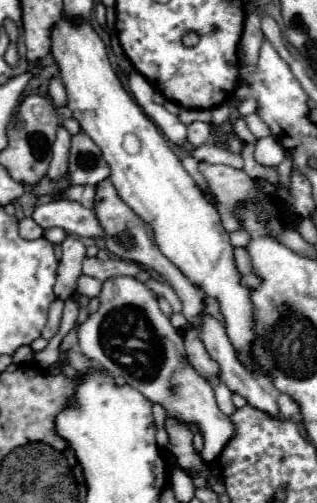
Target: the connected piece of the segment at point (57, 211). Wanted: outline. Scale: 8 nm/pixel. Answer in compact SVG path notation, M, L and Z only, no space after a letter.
M55 200L41 204L33 212L33 220L41 228L63 228L67 234L83 238L103 236L103 226L99 224L93 210L71 200Z

